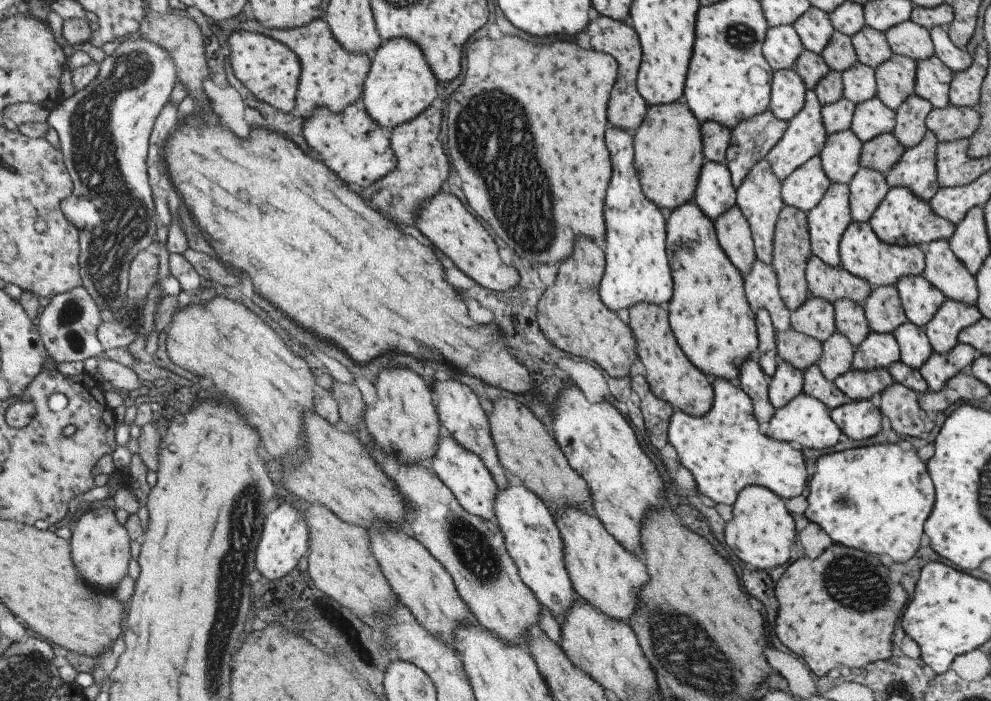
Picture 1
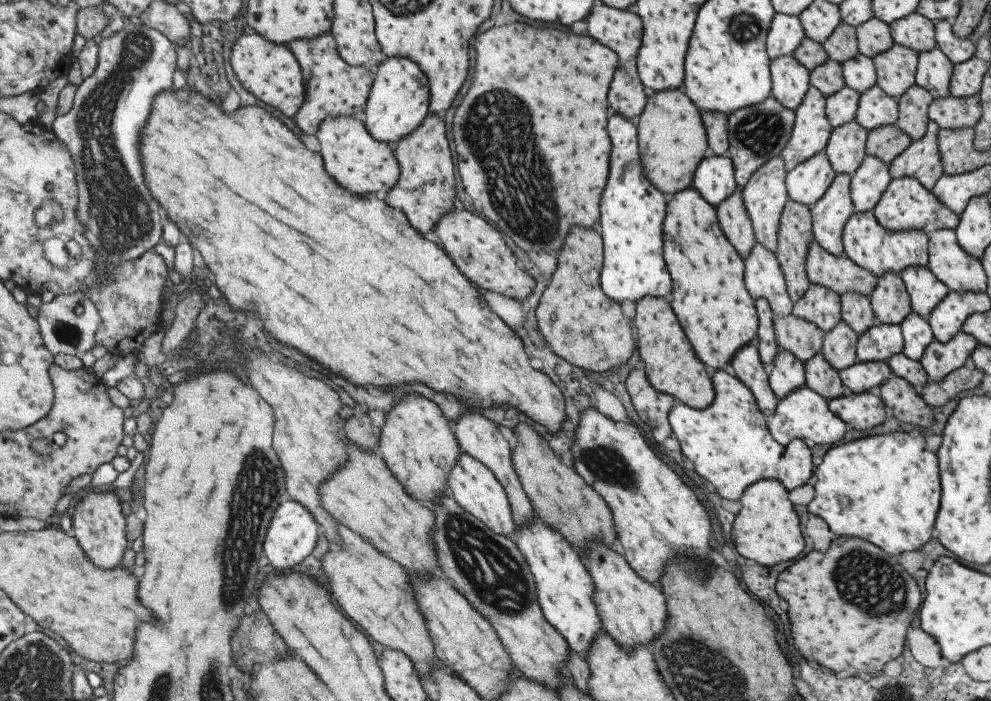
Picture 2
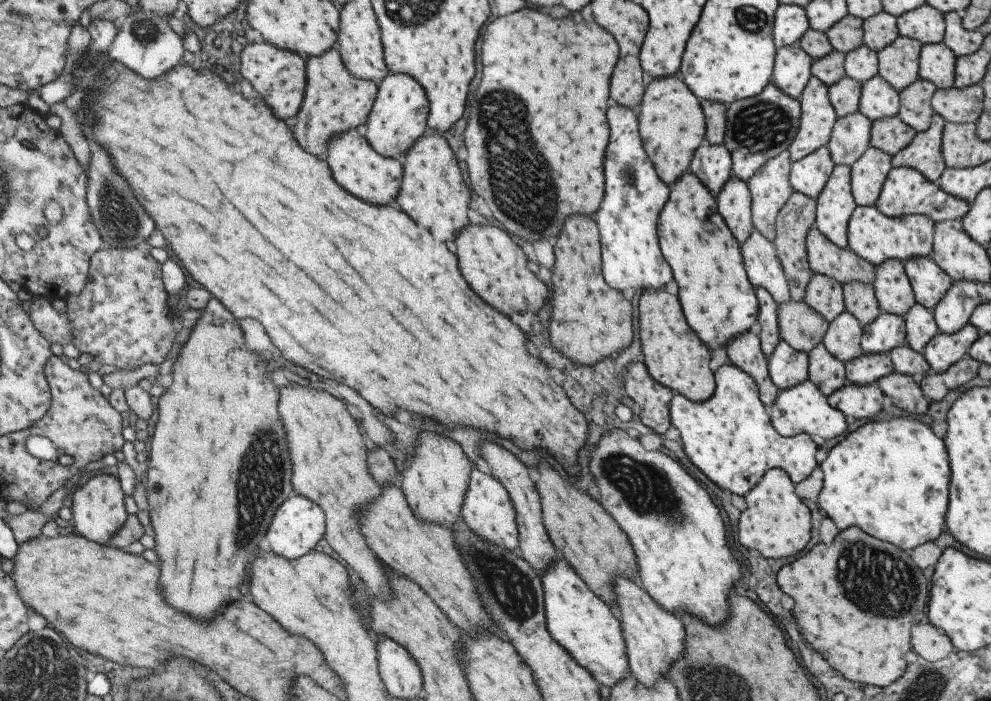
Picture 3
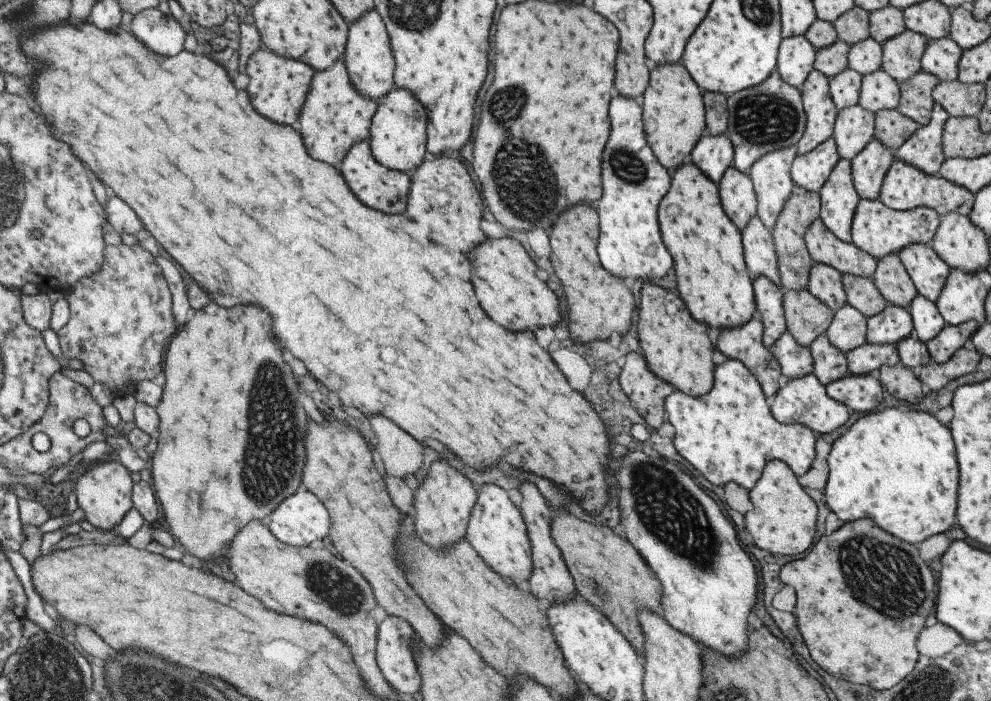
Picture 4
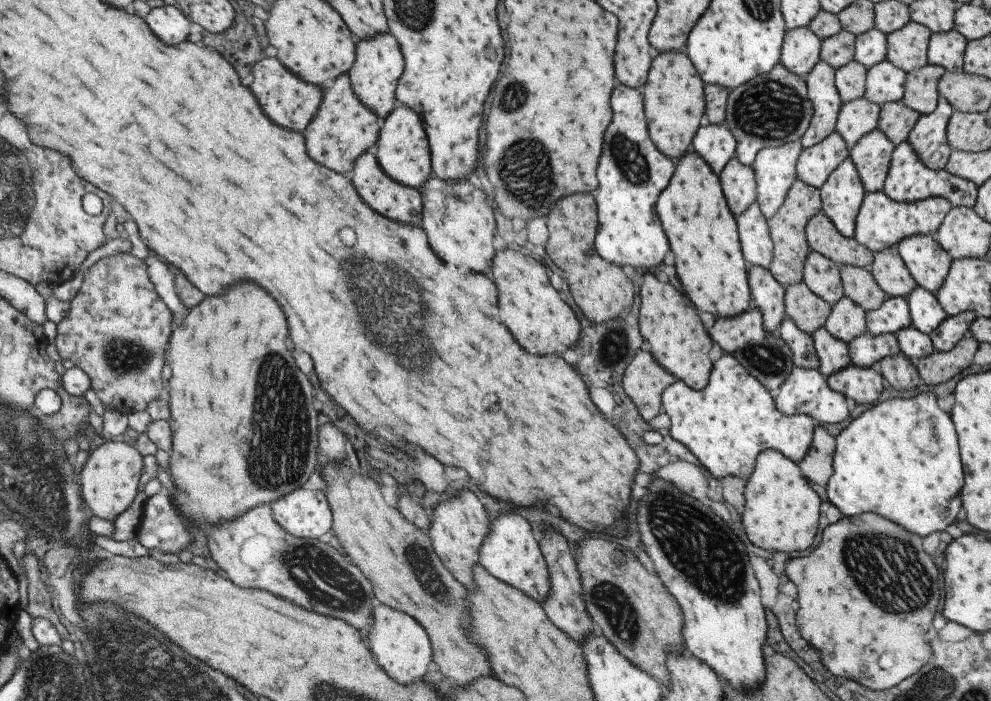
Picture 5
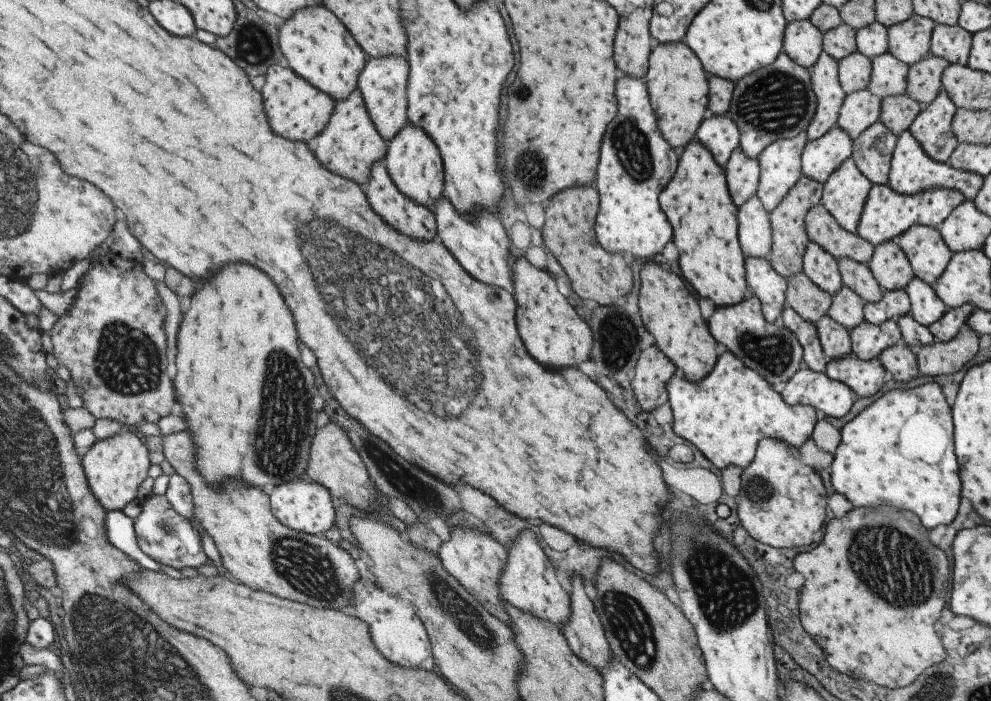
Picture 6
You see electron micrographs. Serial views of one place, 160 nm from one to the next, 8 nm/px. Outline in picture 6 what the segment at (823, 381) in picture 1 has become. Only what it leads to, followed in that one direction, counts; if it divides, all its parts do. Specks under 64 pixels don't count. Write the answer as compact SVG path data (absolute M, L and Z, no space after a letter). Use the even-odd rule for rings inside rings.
M825 315L819 318L814 323L814 328L820 348L827 360L839 360L839 358L852 352L850 350L849 331L837 322L833 322L829 316Z

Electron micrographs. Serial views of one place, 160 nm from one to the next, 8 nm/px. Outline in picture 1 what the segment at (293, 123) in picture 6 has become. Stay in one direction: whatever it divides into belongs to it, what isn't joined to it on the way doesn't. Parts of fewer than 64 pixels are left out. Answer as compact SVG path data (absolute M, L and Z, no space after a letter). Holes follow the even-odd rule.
M237 31L229 35L230 65L235 78L256 98L284 113L291 112L296 97L300 64L294 52L268 35Z

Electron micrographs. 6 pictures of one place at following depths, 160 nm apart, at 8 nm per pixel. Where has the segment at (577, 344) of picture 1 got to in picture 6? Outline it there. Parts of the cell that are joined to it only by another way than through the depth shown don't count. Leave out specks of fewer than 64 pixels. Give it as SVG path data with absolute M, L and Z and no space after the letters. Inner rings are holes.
M589 186L557 192L544 205L544 222L540 231L543 248L552 254L571 280L573 300L589 299L599 306L611 306L619 296L626 296L631 290L632 270L621 255L605 252L596 243L594 228L598 203L597 190Z

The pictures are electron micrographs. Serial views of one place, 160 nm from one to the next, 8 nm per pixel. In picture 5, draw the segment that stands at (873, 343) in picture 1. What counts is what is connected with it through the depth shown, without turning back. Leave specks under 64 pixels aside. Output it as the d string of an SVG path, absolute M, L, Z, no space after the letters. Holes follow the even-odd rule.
M902 297L885 298L879 308L865 312L864 317L866 330L872 335L895 334L912 324L908 304Z

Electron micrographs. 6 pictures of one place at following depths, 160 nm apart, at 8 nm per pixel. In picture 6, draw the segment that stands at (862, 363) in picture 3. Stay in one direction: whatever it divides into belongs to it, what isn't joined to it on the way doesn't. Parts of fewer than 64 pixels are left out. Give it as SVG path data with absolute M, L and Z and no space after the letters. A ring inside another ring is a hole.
M885 320L879 325L865 321L848 332L851 354L861 361L869 361L881 354L885 348L904 345L895 320Z

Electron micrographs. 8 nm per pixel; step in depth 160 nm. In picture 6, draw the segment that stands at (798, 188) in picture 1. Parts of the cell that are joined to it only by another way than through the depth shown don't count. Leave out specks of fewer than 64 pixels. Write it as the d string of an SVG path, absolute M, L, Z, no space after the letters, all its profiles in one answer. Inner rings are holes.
M833 126L824 136L807 141L802 149L800 166L802 175L821 184L850 158L852 140L846 132Z

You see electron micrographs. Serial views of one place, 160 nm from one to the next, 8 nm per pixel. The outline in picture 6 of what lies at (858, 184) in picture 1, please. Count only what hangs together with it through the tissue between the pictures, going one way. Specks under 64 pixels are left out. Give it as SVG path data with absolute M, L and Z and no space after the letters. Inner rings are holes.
M879 121L852 140L850 158L871 185L886 185L895 142L896 137Z

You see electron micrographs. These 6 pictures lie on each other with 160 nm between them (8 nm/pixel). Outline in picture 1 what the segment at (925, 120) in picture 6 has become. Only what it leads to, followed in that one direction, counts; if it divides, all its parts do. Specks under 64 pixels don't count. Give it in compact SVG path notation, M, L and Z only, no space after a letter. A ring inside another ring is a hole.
M926 129L923 138L914 147L904 149L899 160L885 172L888 188L908 188L917 198L928 202L938 189L936 146L937 138L934 132Z

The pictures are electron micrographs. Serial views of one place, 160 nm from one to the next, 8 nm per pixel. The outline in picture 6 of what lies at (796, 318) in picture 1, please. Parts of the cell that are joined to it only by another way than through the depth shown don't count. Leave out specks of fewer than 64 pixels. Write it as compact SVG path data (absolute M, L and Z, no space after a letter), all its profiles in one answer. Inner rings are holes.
M808 241L802 255L803 274L824 292L833 296L842 286L836 260L829 252L819 248L815 242Z

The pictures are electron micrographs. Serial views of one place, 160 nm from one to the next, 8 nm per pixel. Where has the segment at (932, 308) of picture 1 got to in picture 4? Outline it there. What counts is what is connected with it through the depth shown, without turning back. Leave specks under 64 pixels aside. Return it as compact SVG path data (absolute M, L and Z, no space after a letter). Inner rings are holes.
M909 244L897 256L917 294L935 303L950 274L950 269L929 244Z

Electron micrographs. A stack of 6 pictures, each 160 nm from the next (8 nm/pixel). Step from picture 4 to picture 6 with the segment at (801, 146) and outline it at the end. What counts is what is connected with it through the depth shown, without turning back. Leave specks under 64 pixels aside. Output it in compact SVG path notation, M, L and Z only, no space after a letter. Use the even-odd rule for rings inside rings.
M821 52L810 72L810 86L816 98L816 110L805 130L806 141L817 140L836 126L844 93L838 82L837 61Z

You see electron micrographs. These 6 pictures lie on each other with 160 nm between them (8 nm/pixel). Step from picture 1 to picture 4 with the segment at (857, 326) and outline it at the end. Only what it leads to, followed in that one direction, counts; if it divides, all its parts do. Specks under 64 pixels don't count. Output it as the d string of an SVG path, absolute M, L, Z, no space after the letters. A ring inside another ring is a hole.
M841 275L846 304L865 318L879 314L887 306L869 278Z

